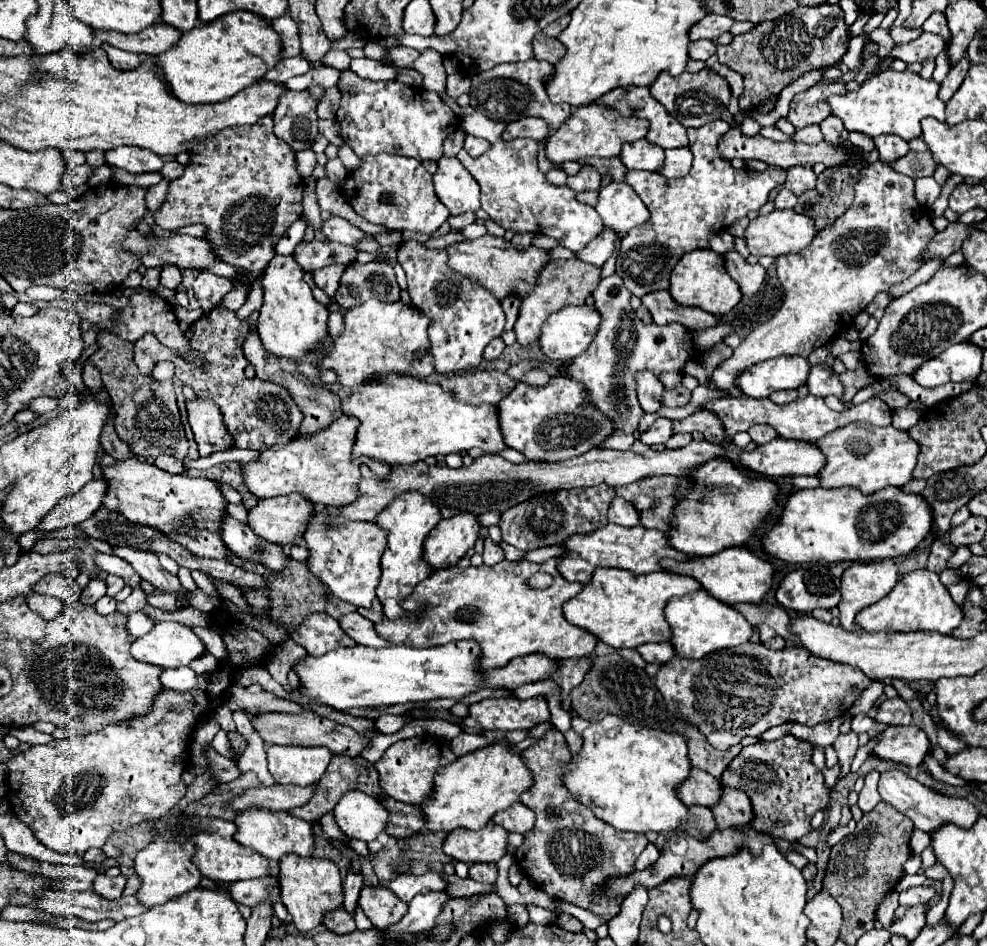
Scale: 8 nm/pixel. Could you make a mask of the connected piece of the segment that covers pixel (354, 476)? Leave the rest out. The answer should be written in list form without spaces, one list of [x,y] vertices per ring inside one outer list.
[[[341,416],[327,430],[321,430],[313,436],[297,436],[289,444],[275,444],[267,448],[261,458],[253,464],[243,466],[245,484],[257,498],[289,496],[293,492],[301,494],[305,500],[319,506],[341,506],[357,500],[357,484],[361,482],[361,464],[367,464],[369,470],[379,478],[389,478],[389,464],[377,464],[367,456],[353,458],[353,440],[357,436],[357,418]]]

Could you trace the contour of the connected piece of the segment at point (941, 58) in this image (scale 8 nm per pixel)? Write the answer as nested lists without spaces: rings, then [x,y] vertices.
[[[943,48],[943,52],[935,58],[935,72],[933,72],[933,80],[935,82],[943,82],[943,78],[947,76],[947,72],[951,70],[951,64],[949,64],[949,56],[947,56],[949,52],[945,52],[945,48]]]

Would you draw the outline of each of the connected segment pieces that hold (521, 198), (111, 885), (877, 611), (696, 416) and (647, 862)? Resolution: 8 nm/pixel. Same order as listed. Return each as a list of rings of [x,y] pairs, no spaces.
[[[471,114],[471,116],[465,116],[465,120],[463,120],[463,130],[467,134],[481,136],[491,142],[491,148],[485,154],[481,154],[479,158],[472,158],[464,151],[464,148],[456,156],[481,186],[481,208],[489,214],[489,218],[493,218],[503,228],[513,228],[515,232],[547,234],[547,236],[559,240],[561,246],[565,246],[573,252],[579,252],[581,248],[585,248],[585,244],[589,244],[593,238],[597,238],[603,232],[605,226],[603,226],[601,216],[597,214],[595,208],[577,202],[575,192],[569,190],[567,186],[551,186],[545,180],[543,172],[537,168],[537,142],[535,140],[531,140],[531,138],[517,138],[517,140],[509,140],[509,142],[501,140],[501,126],[503,126],[501,122],[489,120],[483,114]]]
[[[121,874],[117,878],[97,876],[93,883],[93,890],[104,898],[119,899],[125,890],[125,878],[127,878],[127,874]]]
[[[927,568],[913,570],[897,582],[897,586],[877,604],[867,606],[857,614],[857,624],[867,632],[915,632],[935,630],[951,634],[963,622],[963,608],[953,602],[949,590],[941,584],[939,574]]]
[[[697,410],[691,416],[687,416],[683,420],[677,420],[675,424],[677,424],[675,432],[693,432],[693,430],[697,430],[697,432],[703,432],[707,442],[717,442],[717,444],[727,442],[725,426],[719,420],[719,416],[711,410]]]
[[[649,842],[647,846],[645,846],[645,850],[641,852],[641,856],[637,858],[637,862],[635,862],[635,868],[637,870],[643,870],[643,868],[647,868],[647,866],[651,866],[657,858],[659,858],[659,854],[661,854],[661,850],[653,844],[653,842]]]

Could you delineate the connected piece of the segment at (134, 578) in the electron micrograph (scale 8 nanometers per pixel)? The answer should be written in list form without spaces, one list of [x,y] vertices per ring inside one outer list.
[[[99,554],[97,556],[97,566],[107,572],[107,574],[115,574],[115,576],[121,576],[125,580],[127,586],[131,588],[139,588],[141,586],[141,576],[137,576],[137,572],[133,572],[133,568],[129,568],[125,564],[125,560],[121,560],[119,556],[113,556],[113,554]]]

